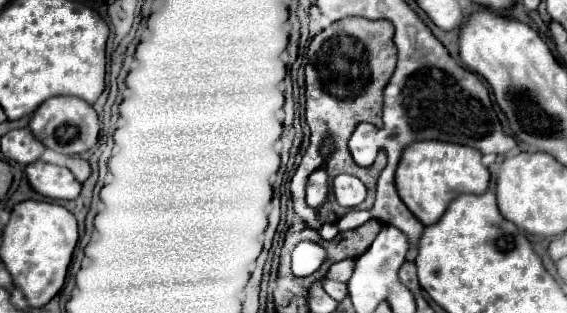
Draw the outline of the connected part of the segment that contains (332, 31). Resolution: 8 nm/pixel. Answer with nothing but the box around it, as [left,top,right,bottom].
[292,18,396,222]

